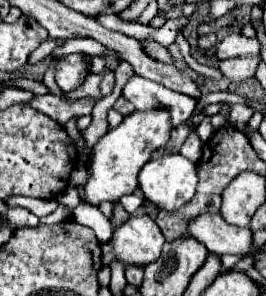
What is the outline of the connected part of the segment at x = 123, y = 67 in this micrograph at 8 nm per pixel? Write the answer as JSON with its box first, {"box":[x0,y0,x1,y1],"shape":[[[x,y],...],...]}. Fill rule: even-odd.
{"box":[113,62,135,94],"shape":[[[119,62],[117,70],[115,70],[115,78],[117,78],[117,82],[115,82],[115,88],[113,88],[113,90],[117,90],[117,94],[121,94],[119,88],[121,88],[133,74],[135,74],[135,72],[133,72],[133,66],[129,66],[129,62]]]}

